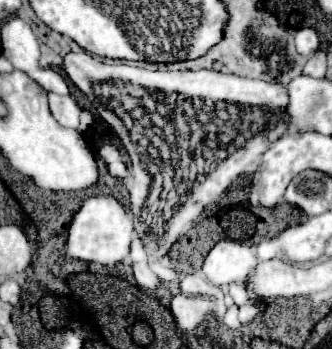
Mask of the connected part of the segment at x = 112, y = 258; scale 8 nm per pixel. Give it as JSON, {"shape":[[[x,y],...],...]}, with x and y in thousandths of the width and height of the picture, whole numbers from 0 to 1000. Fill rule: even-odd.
{"shape":[[[271,562],[253,573],[247,596],[223,613],[223,630],[205,659],[205,734],[223,745],[295,751],[337,762],[373,745],[392,722],[392,693],[404,670],[404,625],[343,562]]]}

